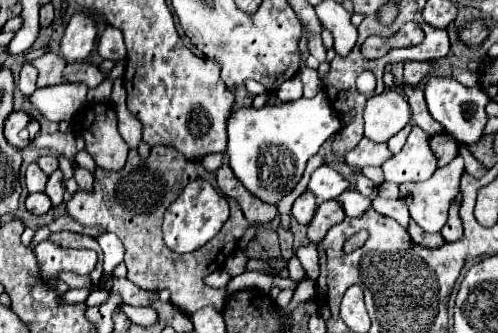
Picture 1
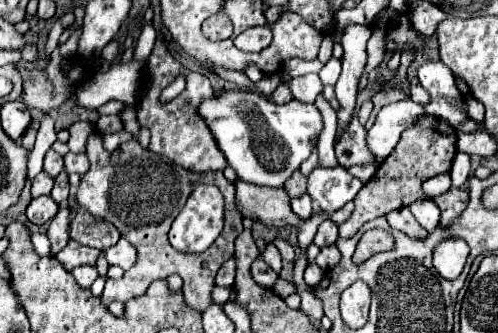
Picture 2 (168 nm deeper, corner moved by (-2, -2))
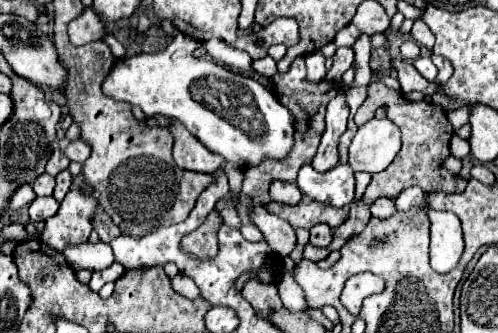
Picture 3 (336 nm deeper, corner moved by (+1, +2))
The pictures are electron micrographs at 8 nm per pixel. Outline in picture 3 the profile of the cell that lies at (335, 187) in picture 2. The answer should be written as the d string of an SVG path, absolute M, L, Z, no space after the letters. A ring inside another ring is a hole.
M310 163L302 165L296 185L310 199L334 207L350 205L354 199L354 171L342 163L326 173L316 173Z

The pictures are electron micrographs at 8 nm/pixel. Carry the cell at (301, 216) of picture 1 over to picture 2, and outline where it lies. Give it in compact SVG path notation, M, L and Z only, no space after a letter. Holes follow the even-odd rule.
M303 193L303 195L295 197L295 199L291 199L291 209L299 219L305 221L305 219L309 219L313 215L313 201L311 201L311 197L307 193Z

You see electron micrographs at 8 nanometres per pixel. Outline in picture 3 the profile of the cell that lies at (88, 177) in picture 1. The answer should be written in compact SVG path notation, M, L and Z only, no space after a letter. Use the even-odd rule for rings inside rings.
M60 139L60 149L62 149L62 153L70 159L70 161L78 161L78 163L84 163L88 157L90 157L90 145L84 141L84 139L74 139L74 141L70 141L70 139Z

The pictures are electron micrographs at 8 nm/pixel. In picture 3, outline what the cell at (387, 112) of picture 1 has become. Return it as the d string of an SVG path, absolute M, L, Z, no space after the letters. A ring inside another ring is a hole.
M370 119L352 139L348 165L354 171L380 173L400 151L400 129L384 119Z

